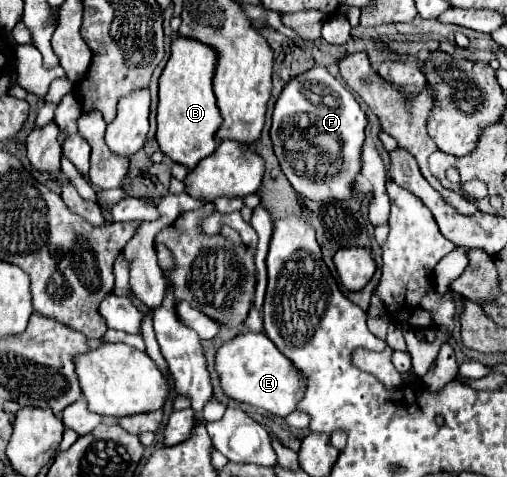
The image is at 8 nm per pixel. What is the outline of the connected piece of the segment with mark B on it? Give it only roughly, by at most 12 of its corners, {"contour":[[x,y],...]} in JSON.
{"contour":[[178,35],[156,141],[194,169],[218,145],[216,49]]}

